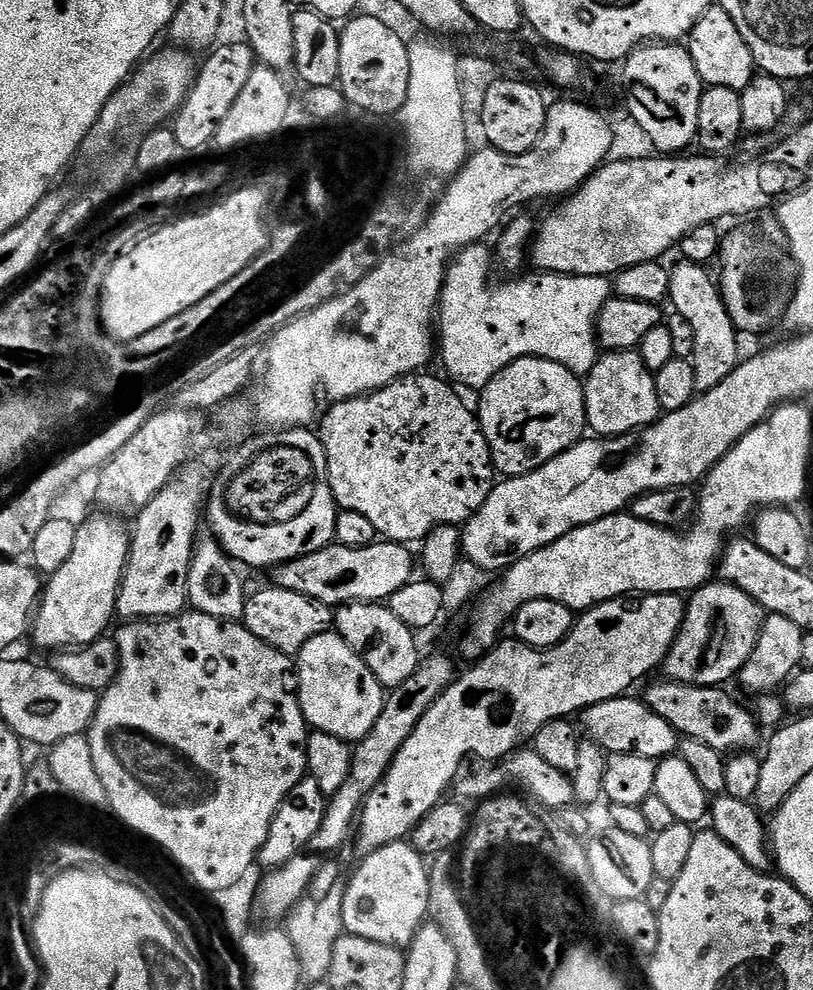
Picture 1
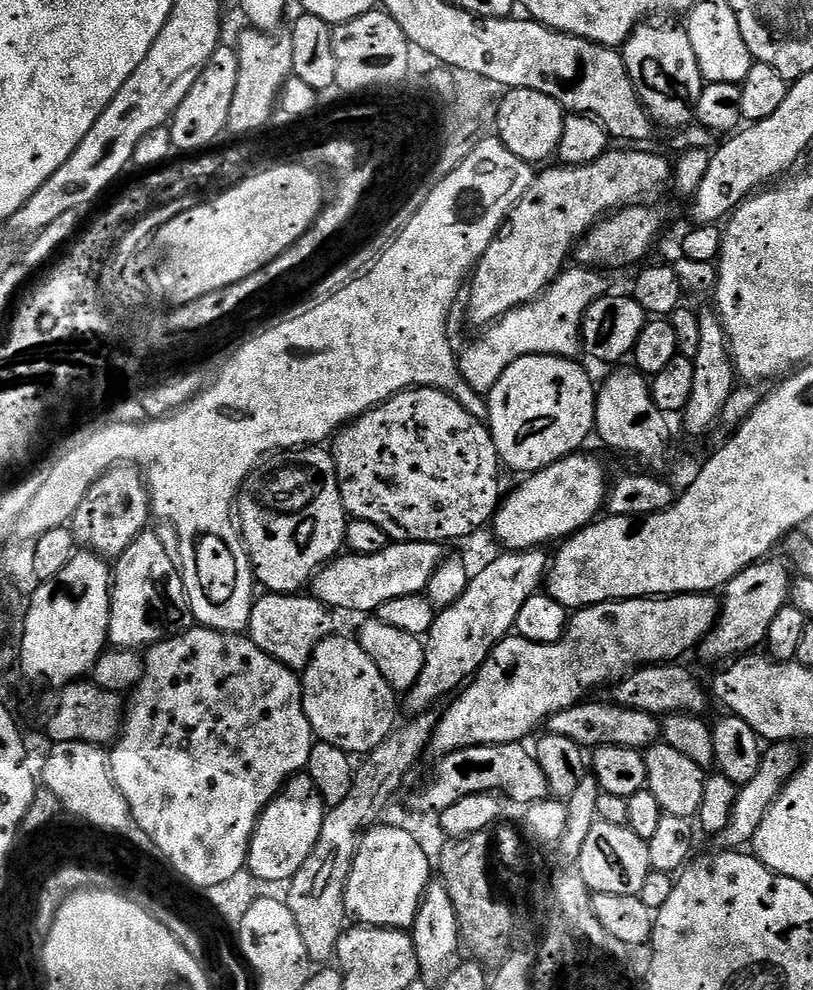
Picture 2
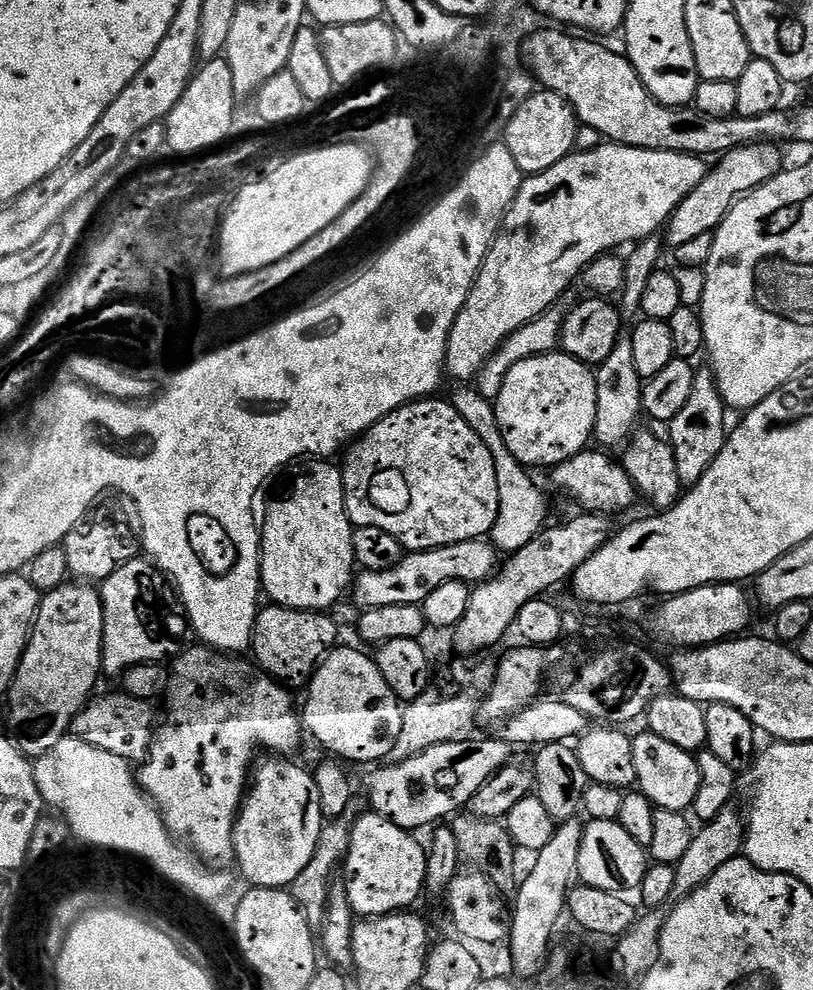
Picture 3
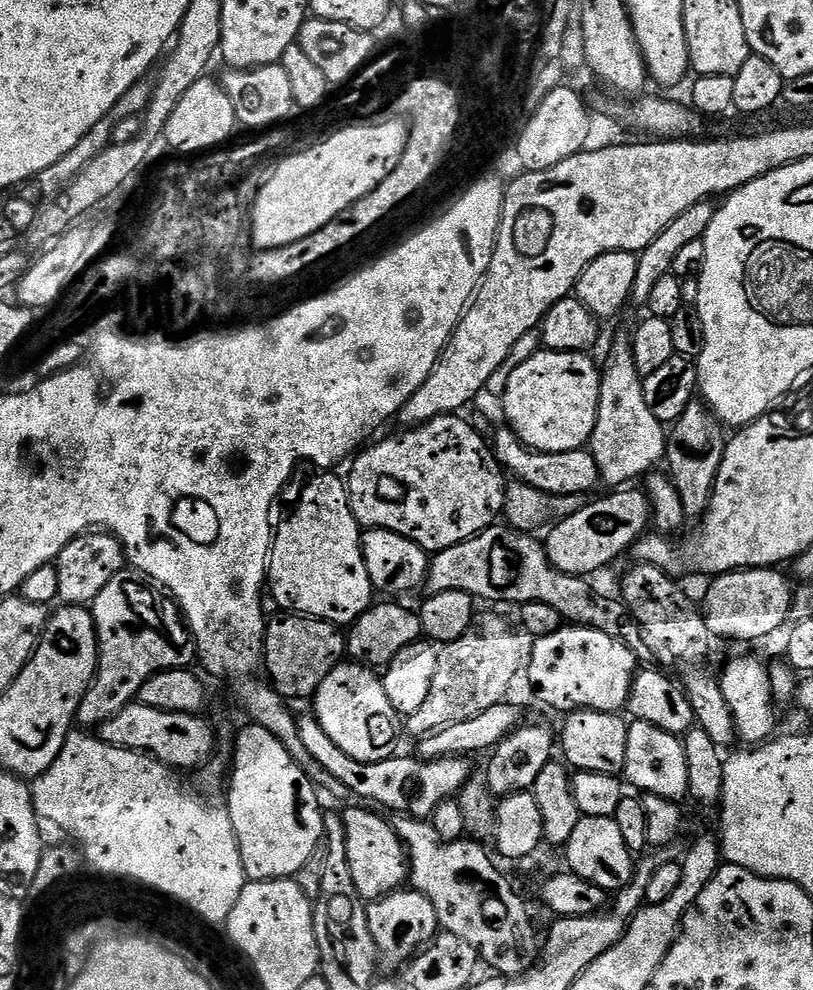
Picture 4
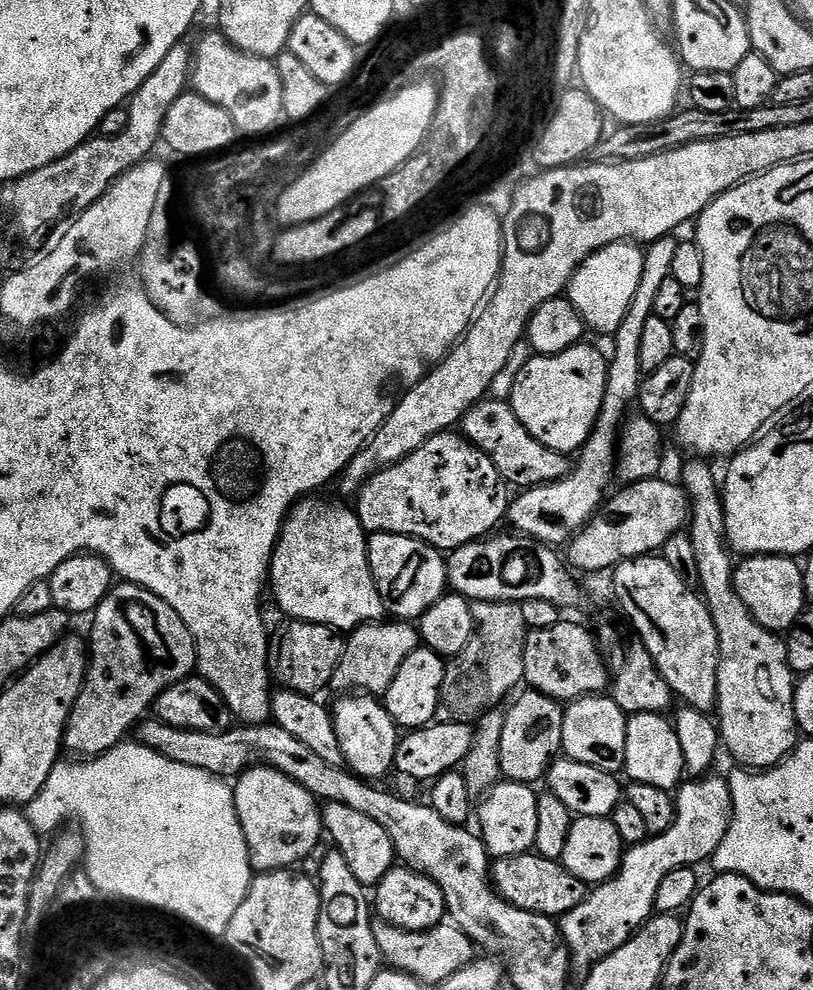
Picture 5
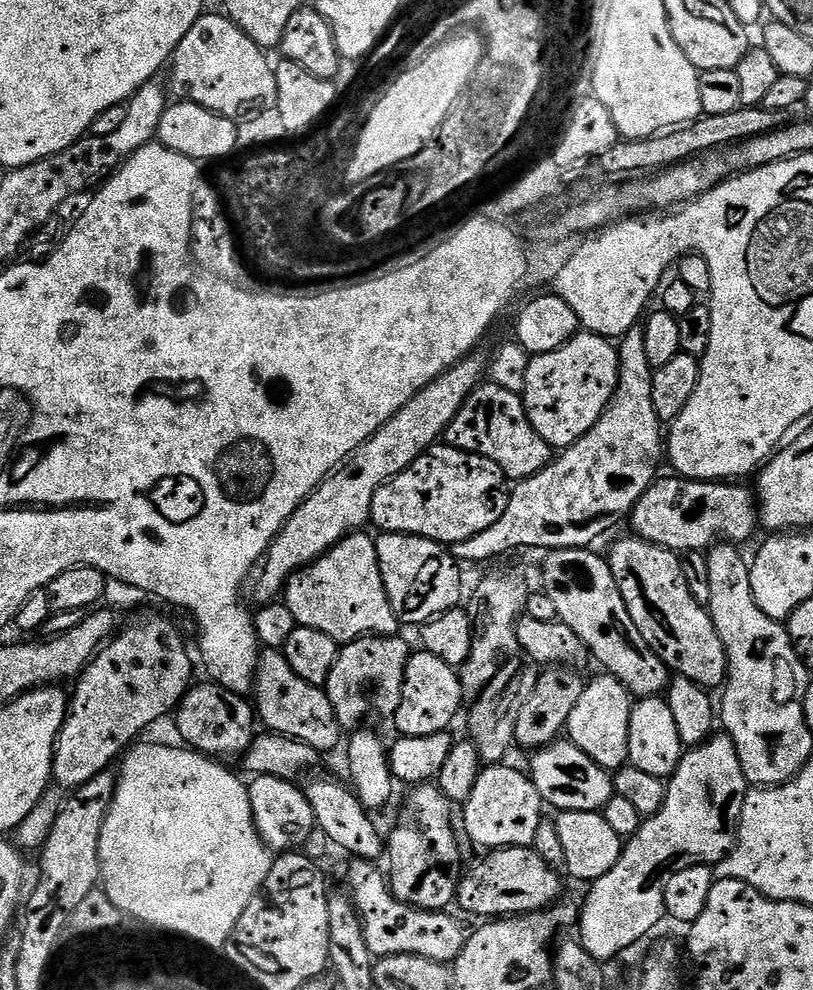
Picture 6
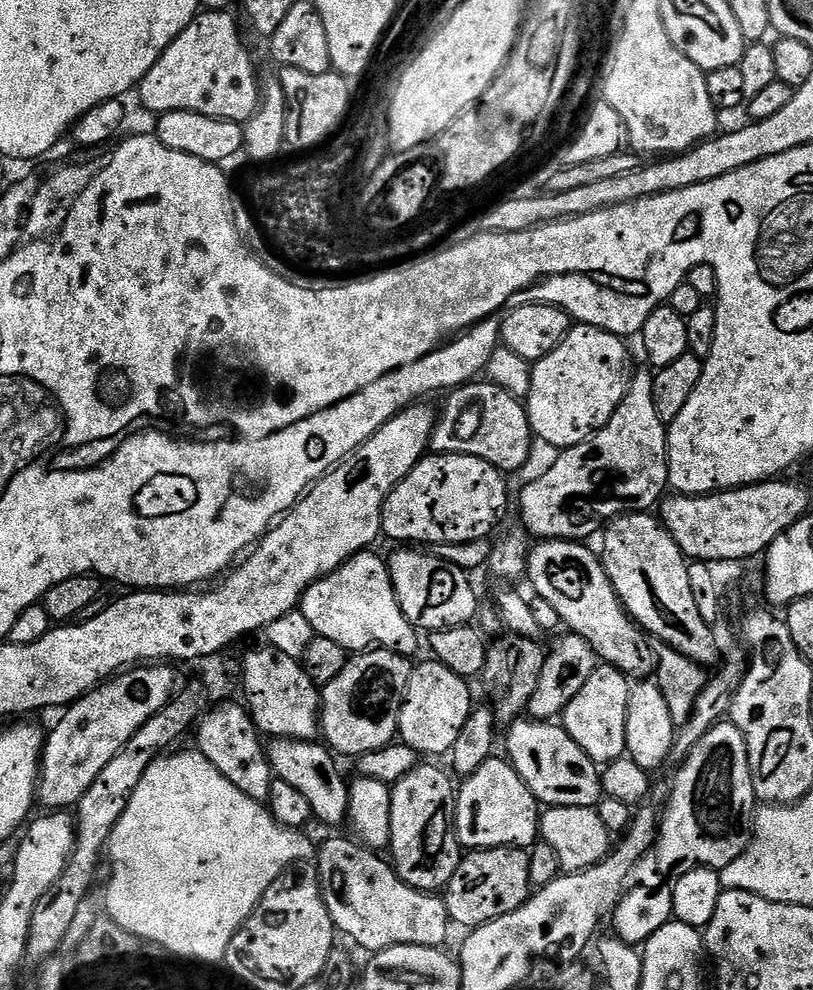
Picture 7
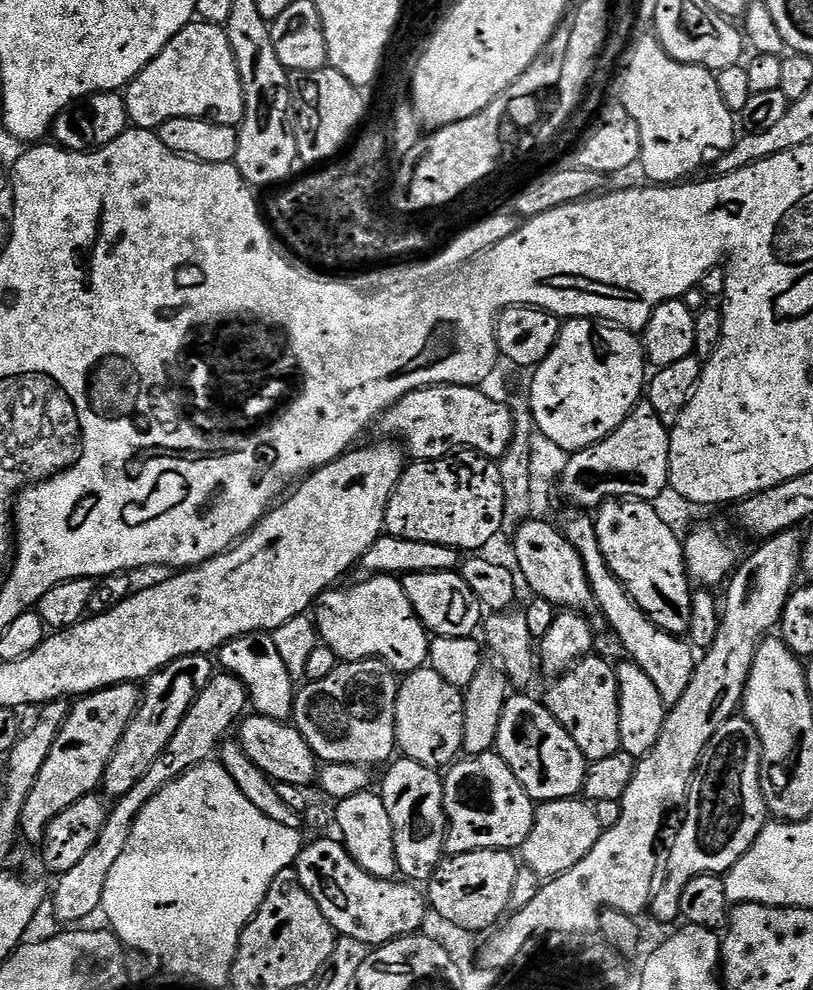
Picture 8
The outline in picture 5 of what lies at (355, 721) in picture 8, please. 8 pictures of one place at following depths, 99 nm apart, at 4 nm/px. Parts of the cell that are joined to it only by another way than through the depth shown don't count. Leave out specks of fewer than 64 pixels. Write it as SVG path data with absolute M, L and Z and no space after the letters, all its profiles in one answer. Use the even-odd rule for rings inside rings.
M385 618L379 622L373 622L371 624L361 624L359 628L353 628L347 633L346 639L344 641L344 653L342 658L338 662L336 667L336 673L332 676L331 687L335 688L348 688L344 690L355 690L360 694L383 694L388 691L390 682L394 682L394 674L398 674L398 666L402 666L402 662L406 662L406 658L410 658L410 654L414 654L414 650L421 647L422 641L420 638L420 629L415 623L405 622L403 620L398 620L395 618Z

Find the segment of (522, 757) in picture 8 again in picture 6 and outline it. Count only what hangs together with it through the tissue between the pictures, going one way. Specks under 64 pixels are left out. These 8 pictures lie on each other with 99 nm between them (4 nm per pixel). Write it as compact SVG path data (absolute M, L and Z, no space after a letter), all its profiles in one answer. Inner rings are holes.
M553 742L546 748L533 751L532 772L530 779L538 790L538 794L545 802L549 809L556 808L560 812L600 812L610 802L612 797L612 776L605 769L598 767L596 763L581 750L578 745L571 742Z

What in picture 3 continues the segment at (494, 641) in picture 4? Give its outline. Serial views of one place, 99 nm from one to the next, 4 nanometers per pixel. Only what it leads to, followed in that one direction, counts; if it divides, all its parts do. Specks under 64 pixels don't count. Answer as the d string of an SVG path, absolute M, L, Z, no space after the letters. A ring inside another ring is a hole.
M460 654L455 658L457 660L448 668L448 681L441 688L430 686L418 698L403 705L402 730L398 734L398 742L394 742L394 750L390 750L387 757L391 763L414 758L435 744L461 739L472 719L477 719L480 705L488 697L496 677L497 657L492 657L492 654Z

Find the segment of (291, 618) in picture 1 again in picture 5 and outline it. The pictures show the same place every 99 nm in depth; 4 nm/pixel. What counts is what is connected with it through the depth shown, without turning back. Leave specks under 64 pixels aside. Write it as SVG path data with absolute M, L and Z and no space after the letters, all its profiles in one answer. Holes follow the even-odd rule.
M292 620L280 634L280 645L274 648L275 679L277 676L285 689L294 692L320 694L316 692L322 691L324 687L327 689L344 653L345 637L330 626L305 620Z

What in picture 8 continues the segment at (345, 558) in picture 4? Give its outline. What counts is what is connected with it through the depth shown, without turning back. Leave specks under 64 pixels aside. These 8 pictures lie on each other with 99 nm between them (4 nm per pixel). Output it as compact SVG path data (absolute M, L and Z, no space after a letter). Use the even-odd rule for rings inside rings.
M369 575L349 588L333 586L320 595L314 623L323 647L344 662L382 660L397 674L417 672L428 664L430 633L418 618L403 583L394 576Z

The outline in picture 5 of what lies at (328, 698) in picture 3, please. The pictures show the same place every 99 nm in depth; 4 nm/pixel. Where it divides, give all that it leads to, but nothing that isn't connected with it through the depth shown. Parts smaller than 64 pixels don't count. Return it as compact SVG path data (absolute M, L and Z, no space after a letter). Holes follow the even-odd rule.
M368 694L345 696L348 697L338 701L336 708L331 709L338 742L344 755L344 764L369 782L379 781L379 776L386 775L388 771L391 773L396 763L397 726L379 699Z

